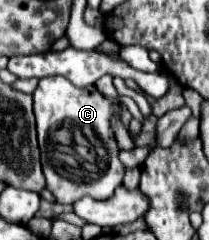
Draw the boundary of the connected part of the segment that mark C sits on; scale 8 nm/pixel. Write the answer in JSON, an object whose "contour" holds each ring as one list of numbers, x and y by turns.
{"contour":[[44,77,34,91,34,115,46,189,54,195,56,203,74,203,84,195,94,199,112,197,126,173,110,125,110,119,120,115,120,103,104,97,94,85,76,87,64,77]]}

